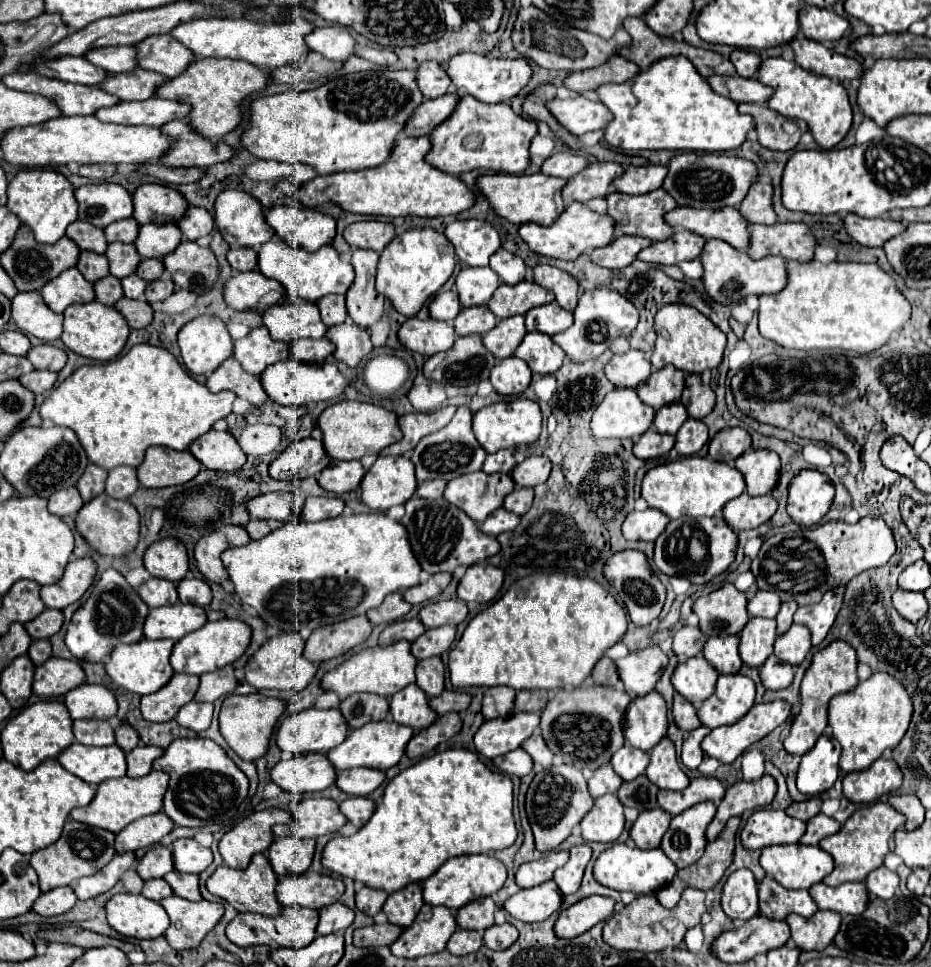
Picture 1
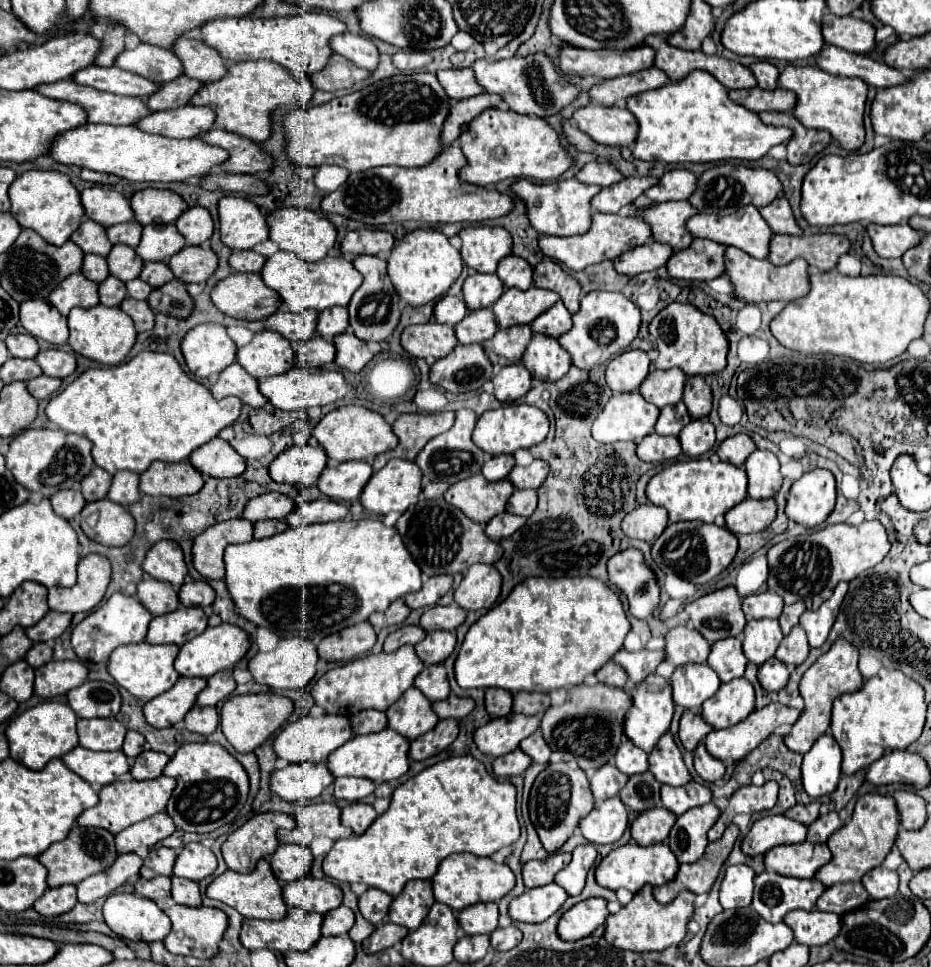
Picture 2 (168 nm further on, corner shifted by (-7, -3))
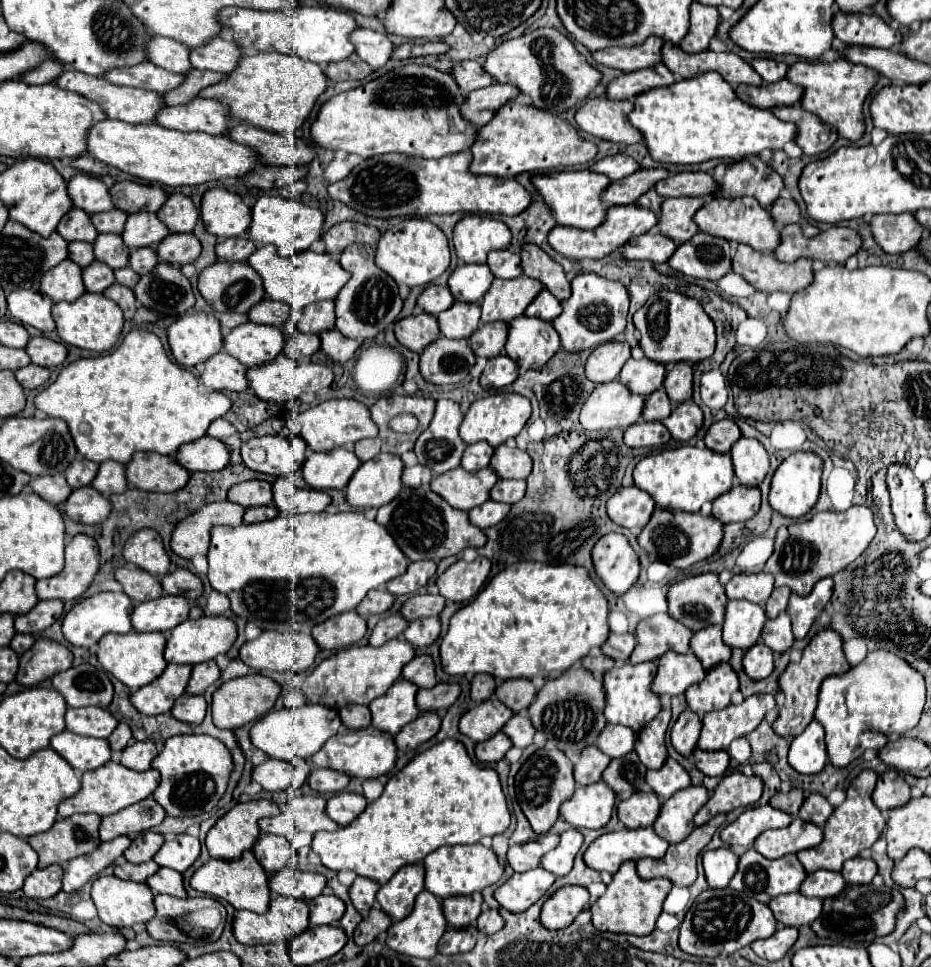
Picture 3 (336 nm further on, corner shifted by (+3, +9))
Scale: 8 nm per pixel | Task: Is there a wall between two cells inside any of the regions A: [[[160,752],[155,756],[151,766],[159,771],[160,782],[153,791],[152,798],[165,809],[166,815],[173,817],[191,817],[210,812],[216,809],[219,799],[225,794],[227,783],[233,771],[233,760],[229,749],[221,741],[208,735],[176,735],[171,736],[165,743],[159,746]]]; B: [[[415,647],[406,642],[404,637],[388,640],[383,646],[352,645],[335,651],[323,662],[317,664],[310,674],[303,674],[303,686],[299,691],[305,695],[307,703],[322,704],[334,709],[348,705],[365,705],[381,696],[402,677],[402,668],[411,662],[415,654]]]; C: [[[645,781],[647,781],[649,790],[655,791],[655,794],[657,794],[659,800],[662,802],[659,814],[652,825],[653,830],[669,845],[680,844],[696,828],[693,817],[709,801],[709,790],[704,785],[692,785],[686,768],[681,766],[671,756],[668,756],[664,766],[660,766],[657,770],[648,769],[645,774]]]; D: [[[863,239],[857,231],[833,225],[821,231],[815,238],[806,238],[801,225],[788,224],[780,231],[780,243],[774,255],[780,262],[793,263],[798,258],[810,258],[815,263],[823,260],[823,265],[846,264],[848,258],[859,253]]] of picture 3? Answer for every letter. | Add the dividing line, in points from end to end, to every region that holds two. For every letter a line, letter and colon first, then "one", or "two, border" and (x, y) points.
A: one
B: one
C: two, border (691, 785), (677, 790), (662, 803)
D: one

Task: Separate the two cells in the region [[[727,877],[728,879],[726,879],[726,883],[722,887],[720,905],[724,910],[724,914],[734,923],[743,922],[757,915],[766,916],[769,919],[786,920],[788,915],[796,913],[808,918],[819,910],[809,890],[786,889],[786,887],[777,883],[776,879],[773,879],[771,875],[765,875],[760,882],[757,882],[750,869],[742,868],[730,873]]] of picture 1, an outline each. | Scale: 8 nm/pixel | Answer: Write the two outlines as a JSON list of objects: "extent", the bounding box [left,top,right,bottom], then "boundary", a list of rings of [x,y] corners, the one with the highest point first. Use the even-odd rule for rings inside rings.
[{"extent":[720,868,759,923],"boundary":[[[747,868],[727,875],[722,887],[720,905],[724,914],[734,923],[743,922],[759,914],[757,880]]]},{"extent":[757,875,818,920],"boundary":[[[771,875],[757,882],[759,914],[769,919],[786,920],[788,915],[796,913],[804,918],[812,917],[818,906],[807,889],[786,889]]]}]

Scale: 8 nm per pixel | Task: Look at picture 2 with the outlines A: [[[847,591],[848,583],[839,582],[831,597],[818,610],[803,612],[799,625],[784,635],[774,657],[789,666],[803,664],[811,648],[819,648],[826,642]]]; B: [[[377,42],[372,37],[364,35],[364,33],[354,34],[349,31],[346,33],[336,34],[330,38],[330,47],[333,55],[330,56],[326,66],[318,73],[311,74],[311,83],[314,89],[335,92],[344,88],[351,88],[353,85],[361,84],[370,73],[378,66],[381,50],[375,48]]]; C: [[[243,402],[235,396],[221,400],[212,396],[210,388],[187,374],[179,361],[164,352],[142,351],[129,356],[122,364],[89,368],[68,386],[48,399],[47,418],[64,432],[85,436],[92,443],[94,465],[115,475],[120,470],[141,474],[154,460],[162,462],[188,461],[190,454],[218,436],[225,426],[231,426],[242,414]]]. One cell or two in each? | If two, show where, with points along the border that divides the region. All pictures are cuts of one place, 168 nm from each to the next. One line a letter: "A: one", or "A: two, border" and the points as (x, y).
A: two, border (799, 624), (806, 636), (812, 647)
B: two, border (333, 55), (335, 53), (342, 55), (357, 66), (363, 67), (370, 72)
C: one

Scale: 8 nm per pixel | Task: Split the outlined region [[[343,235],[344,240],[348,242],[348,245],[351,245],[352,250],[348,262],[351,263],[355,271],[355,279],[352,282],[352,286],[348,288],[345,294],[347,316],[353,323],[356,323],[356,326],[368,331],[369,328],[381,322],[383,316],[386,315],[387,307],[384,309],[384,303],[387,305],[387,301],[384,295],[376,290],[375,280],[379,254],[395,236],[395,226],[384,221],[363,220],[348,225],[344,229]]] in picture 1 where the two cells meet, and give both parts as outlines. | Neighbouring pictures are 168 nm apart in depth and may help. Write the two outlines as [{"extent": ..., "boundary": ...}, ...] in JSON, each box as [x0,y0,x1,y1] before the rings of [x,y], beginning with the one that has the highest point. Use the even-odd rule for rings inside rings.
[{"extent":[343,220,395,254],"boundary":[[[363,220],[348,225],[343,235],[352,249],[360,248],[380,254],[395,236],[395,226],[384,221]]]},{"extent":[345,248,387,330],"boundary":[[[353,248],[348,262],[355,271],[352,286],[345,294],[347,316],[356,326],[369,330],[386,315],[387,301],[375,287],[379,253]]]}]

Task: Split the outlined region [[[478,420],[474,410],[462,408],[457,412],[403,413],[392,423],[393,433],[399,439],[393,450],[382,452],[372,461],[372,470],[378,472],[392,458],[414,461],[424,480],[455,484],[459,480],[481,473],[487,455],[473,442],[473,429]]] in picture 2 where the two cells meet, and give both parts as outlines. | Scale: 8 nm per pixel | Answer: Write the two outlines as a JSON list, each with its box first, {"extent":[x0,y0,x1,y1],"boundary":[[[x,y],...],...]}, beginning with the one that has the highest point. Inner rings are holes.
[{"extent":[414,407,487,485],"boundary":[[[466,407],[457,410],[453,427],[423,445],[414,462],[423,473],[424,480],[452,485],[459,480],[481,473],[487,455],[473,442],[473,429],[477,420],[478,414],[474,410],[468,410]]]},{"extent":[372,412,456,472],"boundary":[[[456,412],[403,413],[392,423],[393,433],[399,439],[393,450],[382,452],[372,461],[372,470],[378,472],[392,458],[414,461],[424,444],[453,427]]]}]

